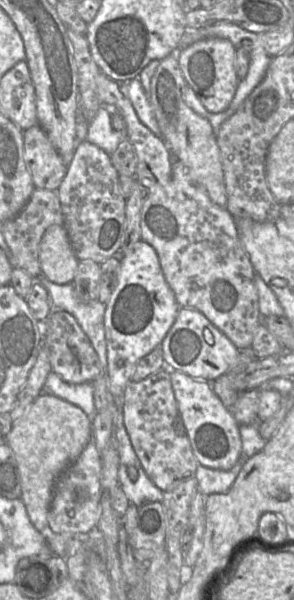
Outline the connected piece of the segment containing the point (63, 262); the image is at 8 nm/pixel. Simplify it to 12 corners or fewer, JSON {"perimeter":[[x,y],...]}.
{"perimeter":[[64,225],[40,242],[41,275],[72,283],[77,259]]}

